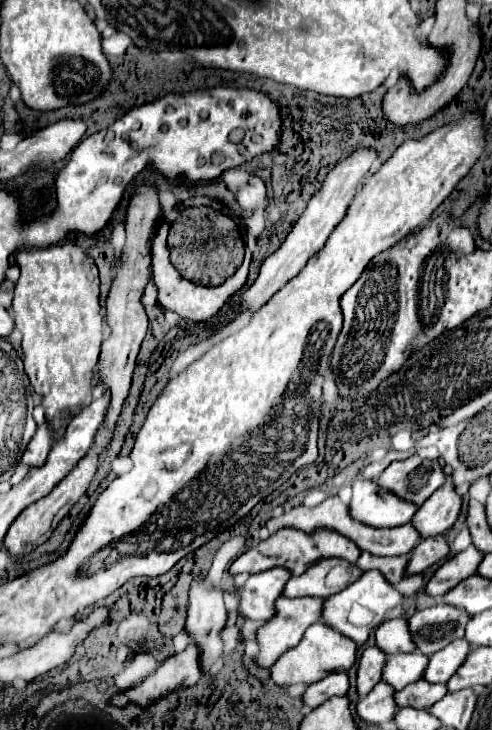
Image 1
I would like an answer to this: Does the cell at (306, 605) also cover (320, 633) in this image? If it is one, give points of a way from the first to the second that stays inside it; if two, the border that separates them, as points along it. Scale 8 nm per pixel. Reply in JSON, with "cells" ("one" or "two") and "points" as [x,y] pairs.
{"cells":"two","points":[[270,669],[288,649],[299,645],[309,626],[322,621]]}

